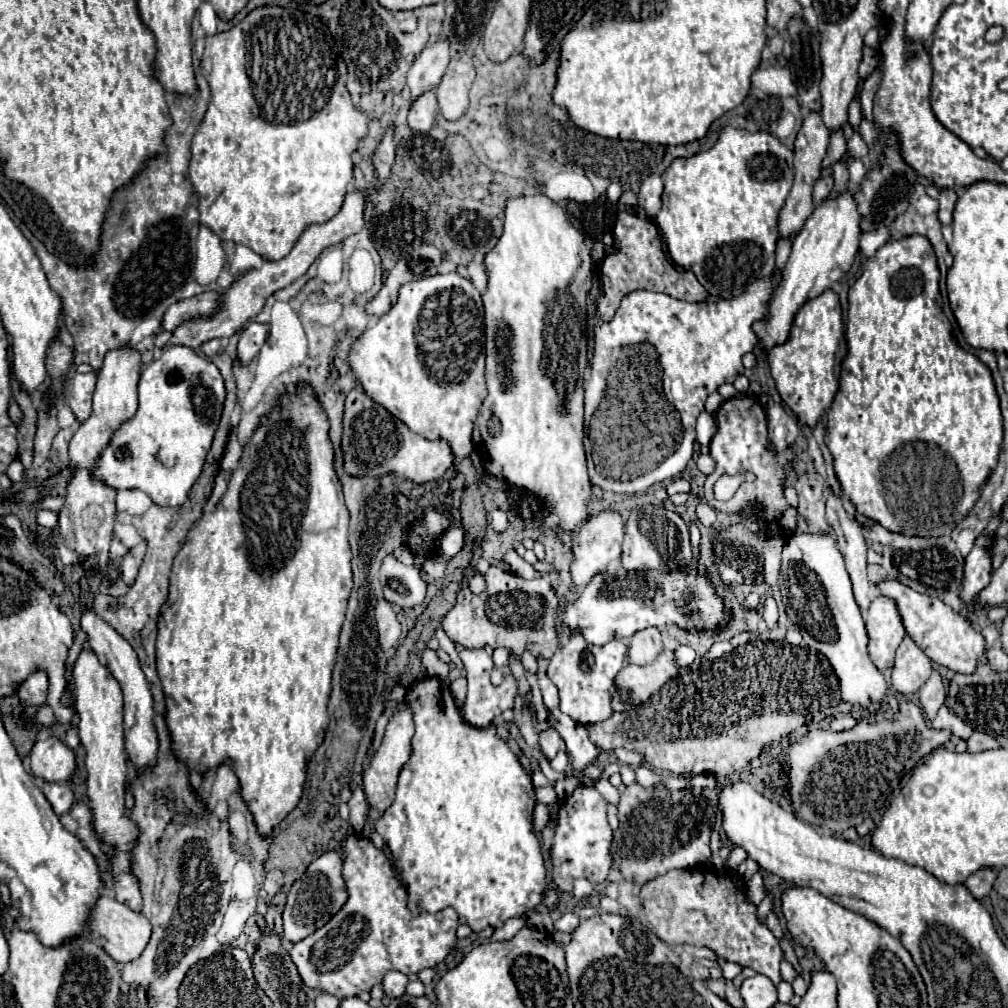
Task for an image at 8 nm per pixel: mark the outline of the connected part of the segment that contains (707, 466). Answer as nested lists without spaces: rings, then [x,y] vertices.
[[[700,454],[700,456],[698,456],[698,460],[696,460],[696,466],[698,466],[698,470],[700,470],[700,472],[704,472],[704,474],[712,474],[712,472],[714,472],[716,462],[712,460],[712,456],[710,456],[710,454]]]

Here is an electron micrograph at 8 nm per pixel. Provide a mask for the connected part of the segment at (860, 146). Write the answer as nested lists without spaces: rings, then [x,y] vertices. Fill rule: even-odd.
[[[854,132],[854,136],[848,140],[848,150],[852,158],[864,158],[868,154],[868,146],[858,132]]]

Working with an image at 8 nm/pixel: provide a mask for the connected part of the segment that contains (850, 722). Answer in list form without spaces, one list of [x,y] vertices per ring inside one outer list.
[[[846,714],[846,716],[838,716],[838,718],[834,718],[834,722],[832,722],[832,732],[850,730],[854,724],[856,724],[856,720],[854,720],[850,714]]]

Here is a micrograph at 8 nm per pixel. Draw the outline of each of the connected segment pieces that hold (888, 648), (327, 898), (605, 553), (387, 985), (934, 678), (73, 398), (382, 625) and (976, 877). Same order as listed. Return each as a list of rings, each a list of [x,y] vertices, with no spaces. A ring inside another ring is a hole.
[[[876,596],[866,614],[868,630],[868,654],[878,670],[894,666],[894,652],[900,646],[906,630],[902,626],[900,614],[894,600],[886,596]]]
[[[330,850],[316,858],[302,878],[298,878],[290,892],[284,908],[284,938],[290,942],[300,942],[318,928],[322,928],[348,900],[348,890],[342,880],[342,858],[338,852]]]
[[[604,510],[600,514],[592,514],[572,540],[572,566],[570,566],[572,582],[578,588],[584,588],[592,580],[592,576],[604,572],[612,560],[618,560],[620,552],[622,552],[622,548],[620,548],[622,538],[624,538],[624,522],[618,512]]]
[[[388,972],[382,980],[382,990],[388,998],[396,998],[406,992],[406,984],[408,984],[408,976],[404,976],[402,972]]]
[[[934,670],[932,676],[926,680],[926,684],[920,688],[918,692],[918,698],[920,698],[920,704],[922,704],[922,712],[928,720],[934,720],[940,706],[944,704],[944,698],[946,698],[946,688],[944,688],[944,682],[940,678],[940,674]]]
[[[74,374],[66,392],[72,414],[84,422],[92,412],[92,394],[96,388],[96,374]]]
[[[378,600],[374,606],[376,612],[376,626],[378,626],[378,634],[380,634],[380,646],[384,650],[394,650],[398,646],[400,640],[400,622],[396,618],[396,612],[392,608],[392,604],[388,604],[388,600]]]
[[[982,868],[982,870],[978,870],[976,874],[972,874],[972,876],[964,882],[964,886],[972,892],[972,896],[976,896],[976,900],[980,900],[980,898],[984,898],[984,896],[990,894],[994,880],[996,880],[994,870]]]

